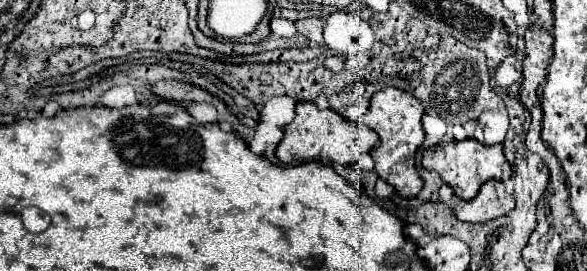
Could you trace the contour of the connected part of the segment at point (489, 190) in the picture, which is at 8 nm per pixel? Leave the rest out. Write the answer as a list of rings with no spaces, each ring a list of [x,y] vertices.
[[[500,180],[486,182],[480,188],[478,196],[470,202],[460,200],[458,196],[454,196],[454,202],[454,214],[464,222],[488,222],[514,208],[514,196],[506,194],[506,188]]]

